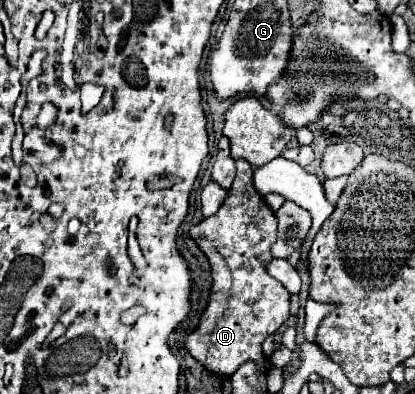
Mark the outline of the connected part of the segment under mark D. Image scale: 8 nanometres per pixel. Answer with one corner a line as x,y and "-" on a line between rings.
243,158
237,160
237,176
233,180
233,186
229,188
227,200
221,204
217,214
209,216
201,224
193,226
189,234
193,236
193,240
199,244
199,248
209,258
209,264
213,268
213,286
211,286
209,306
201,316
201,324
187,338
187,344
185,344
187,350
207,370
221,374
221,376
231,376
247,360
255,360
259,366
265,366
263,364
265,354
261,350
261,344
269,334
277,332
283,326
283,322
289,318
289,292
279,284
279,280
271,278
265,270
267,262
273,258
271,246
277,236
277,218
275,218
273,210
265,204
263,196
255,190
253,166
249,162
245,162

